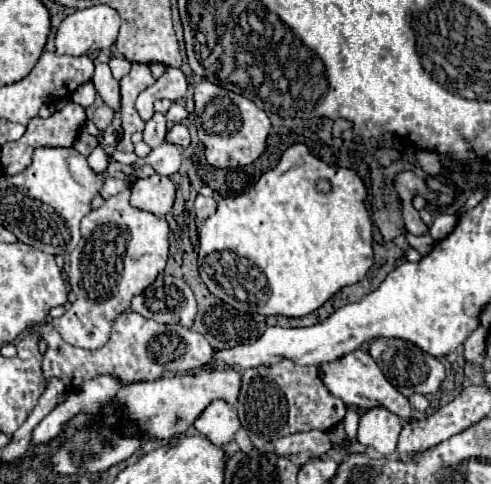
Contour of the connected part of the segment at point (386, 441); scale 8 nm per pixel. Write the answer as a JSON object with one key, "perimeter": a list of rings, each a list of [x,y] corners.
{"perimeter":[[[379,406],[373,410],[365,410],[361,414],[357,440],[363,446],[369,446],[371,450],[387,458],[395,454],[401,428],[403,428],[401,418],[397,418],[397,414],[393,414],[391,410],[385,410]]]}

